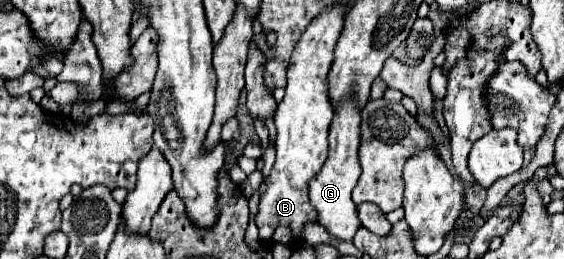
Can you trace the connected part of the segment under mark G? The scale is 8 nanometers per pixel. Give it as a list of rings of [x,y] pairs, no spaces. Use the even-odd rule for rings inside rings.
[[[354,99],[340,101],[332,125],[330,125],[330,153],[322,169],[316,173],[316,177],[308,183],[308,197],[310,205],[318,213],[318,223],[332,235],[340,237],[342,241],[352,241],[354,233],[362,227],[358,221],[356,205],[352,201],[352,189],[358,183],[360,177],[360,165],[358,165],[358,141],[360,141],[360,109],[356,107]]]

